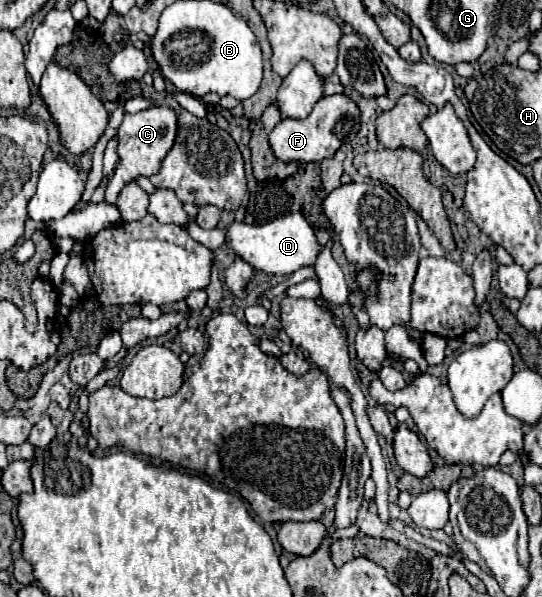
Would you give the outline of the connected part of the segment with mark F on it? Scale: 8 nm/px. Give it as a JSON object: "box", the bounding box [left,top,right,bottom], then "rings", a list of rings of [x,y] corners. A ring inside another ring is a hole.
{"box":[270,94,360,162],"rings":[[[334,94],[334,96],[324,96],[316,102],[314,110],[304,118],[304,120],[290,120],[284,118],[270,134],[270,148],[274,152],[274,156],[282,162],[322,162],[324,158],[332,158],[336,154],[336,150],[350,142],[360,130],[360,110],[356,108],[354,100],[346,94]]]}

